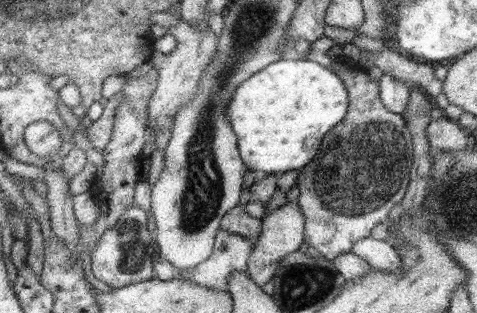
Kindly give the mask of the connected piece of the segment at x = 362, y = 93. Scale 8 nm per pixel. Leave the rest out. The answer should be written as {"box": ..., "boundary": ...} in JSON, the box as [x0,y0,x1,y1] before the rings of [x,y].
{"box":[296,57,415,261],"boundary":[[[345,57],[337,62],[330,61],[329,68],[341,76],[348,88],[351,106],[344,120],[330,131],[333,134],[322,142],[321,154],[316,154],[309,165],[299,170],[296,185],[299,188],[297,204],[305,217],[305,246],[313,246],[323,257],[332,261],[340,254],[351,252],[355,242],[371,237],[371,230],[389,219],[391,208],[403,200],[411,184],[415,151],[412,149],[412,133],[404,116],[388,110],[379,98],[378,80],[371,80],[371,76],[361,68],[353,68]]]}

